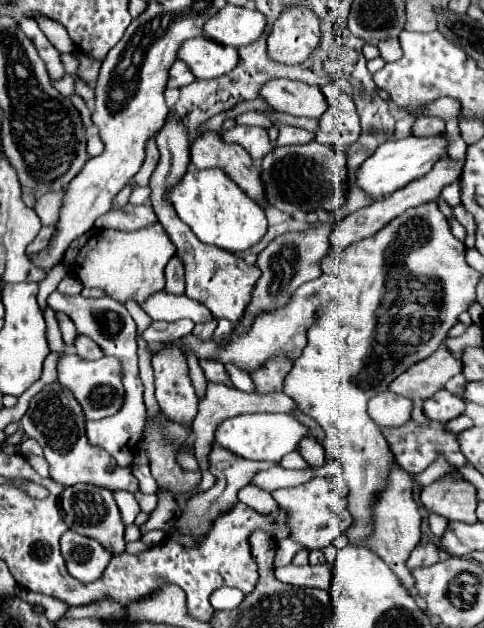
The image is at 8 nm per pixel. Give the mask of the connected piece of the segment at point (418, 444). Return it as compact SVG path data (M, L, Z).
M409 420L409 422L405 422L403 426L393 428L393 430L383 428L383 436L385 436L385 440L389 442L389 448L393 450L393 456L395 456L395 460L397 460L397 464L399 464L403 470L407 470L411 476L423 472L425 468L429 468L429 466L435 462L435 458L437 458L439 454L445 456L447 462L453 464L455 468L461 468L461 466L467 464L465 456L463 456L461 450L459 450L457 436L455 436L453 432L449 432L441 422L417 424L417 422Z

